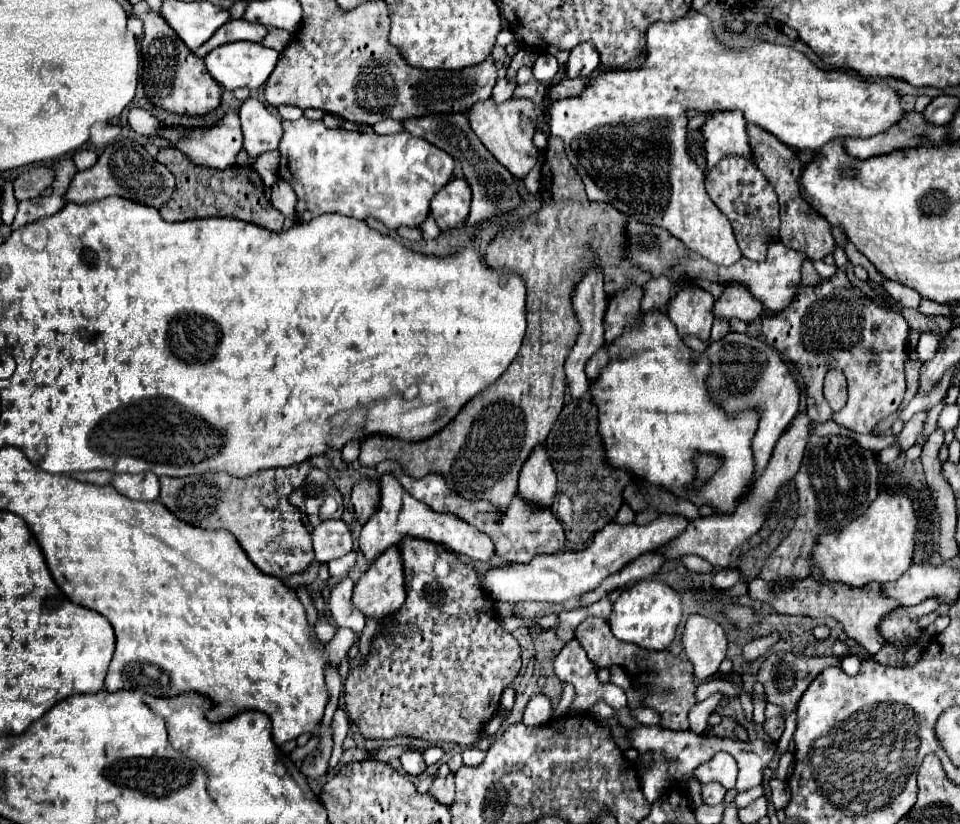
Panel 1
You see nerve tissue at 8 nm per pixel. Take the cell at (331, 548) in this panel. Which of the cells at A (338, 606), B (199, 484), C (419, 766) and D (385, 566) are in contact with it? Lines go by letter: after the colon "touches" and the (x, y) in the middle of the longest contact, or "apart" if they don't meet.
A: apart
B: touches (312, 545)
C: apart
D: apart

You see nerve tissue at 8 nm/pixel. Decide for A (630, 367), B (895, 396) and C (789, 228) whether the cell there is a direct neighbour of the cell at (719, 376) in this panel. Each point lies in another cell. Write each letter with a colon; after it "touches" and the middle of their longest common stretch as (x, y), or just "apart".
A: touches (733, 416)
B: touches (777, 353)
C: apart

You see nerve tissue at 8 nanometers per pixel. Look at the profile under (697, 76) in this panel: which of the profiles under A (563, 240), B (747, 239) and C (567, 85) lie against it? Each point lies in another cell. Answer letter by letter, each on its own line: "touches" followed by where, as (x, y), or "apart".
A: touches (581, 178)
B: touches (723, 213)
C: touches (575, 96)

